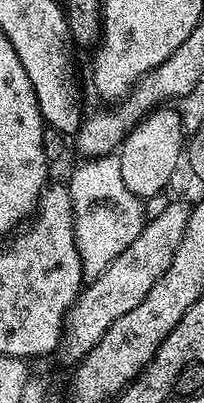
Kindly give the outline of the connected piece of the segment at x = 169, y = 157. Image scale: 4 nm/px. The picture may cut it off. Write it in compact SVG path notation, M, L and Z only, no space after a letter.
M164 104L140 119L140 123L127 134L118 151L121 160L122 184L141 200L169 189L168 181L182 166L186 154L186 135L179 109Z

